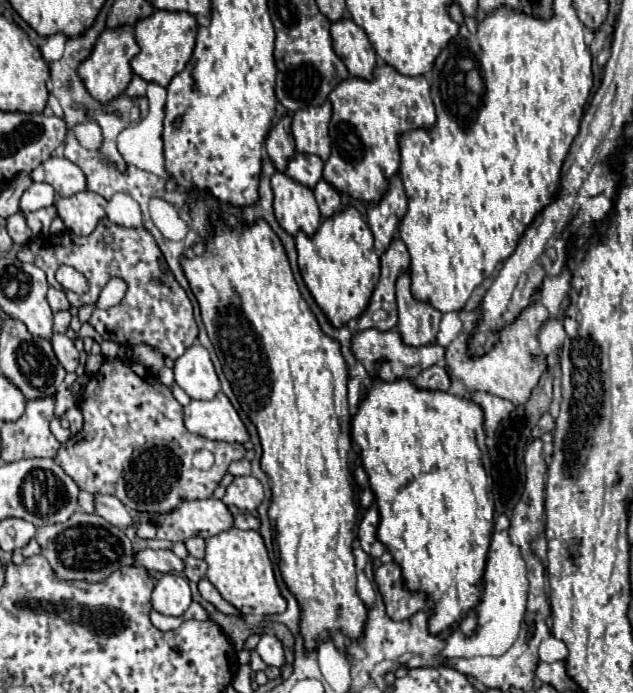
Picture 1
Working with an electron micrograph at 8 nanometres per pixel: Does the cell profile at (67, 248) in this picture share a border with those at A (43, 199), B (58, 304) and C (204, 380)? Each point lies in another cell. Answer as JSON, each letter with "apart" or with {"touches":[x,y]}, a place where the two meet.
{"A":"apart","B":{"touches":[67,298]},"C":{"touches":[185,350]}}

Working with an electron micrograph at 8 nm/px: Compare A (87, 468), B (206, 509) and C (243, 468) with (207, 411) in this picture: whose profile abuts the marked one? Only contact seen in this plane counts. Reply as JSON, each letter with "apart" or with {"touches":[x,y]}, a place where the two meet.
{"A":{"touches":[204,436]},"B":"apart","C":"apart"}

